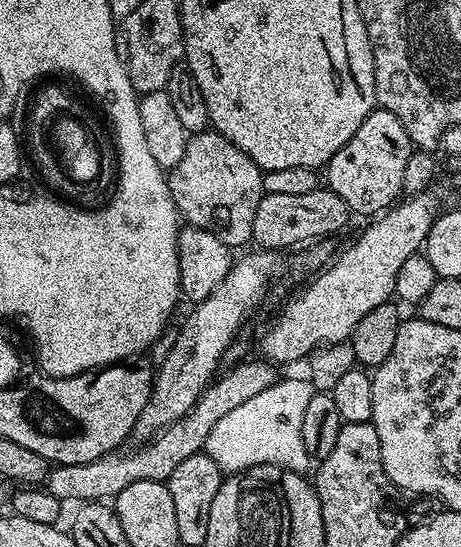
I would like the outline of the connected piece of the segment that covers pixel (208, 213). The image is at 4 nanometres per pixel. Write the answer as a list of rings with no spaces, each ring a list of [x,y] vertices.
[[[204,130],[190,135],[179,166],[171,169],[167,179],[180,219],[186,225],[215,234],[219,242],[237,250],[240,244],[252,241],[255,210],[259,210],[263,195],[262,175],[260,166],[251,162],[239,146],[218,132]]]

